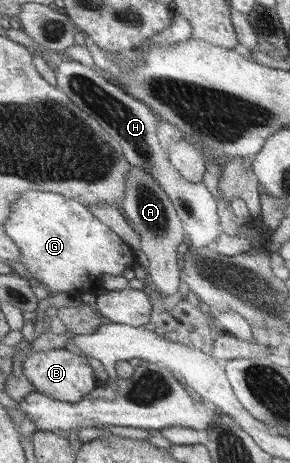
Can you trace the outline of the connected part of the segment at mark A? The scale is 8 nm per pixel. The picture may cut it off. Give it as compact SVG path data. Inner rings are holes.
M132 166L128 171L127 192L122 202L123 212L140 236L142 236L142 252L150 265L147 268L151 287L160 290L164 297L178 292L181 282L181 270L178 262L178 248L187 236L184 235L183 219L176 212L172 199L164 191L164 187L148 171Z

